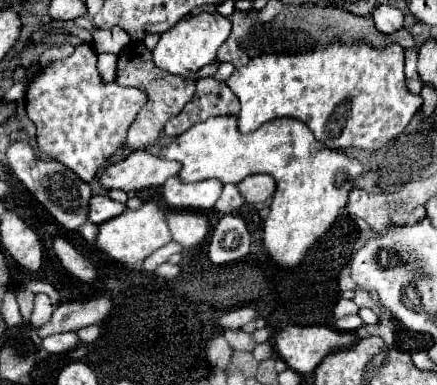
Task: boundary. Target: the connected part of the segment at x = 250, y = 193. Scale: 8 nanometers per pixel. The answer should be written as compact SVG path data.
M249 175L237 189L247 199L247 203L265 203L275 193L275 179L271 175Z

